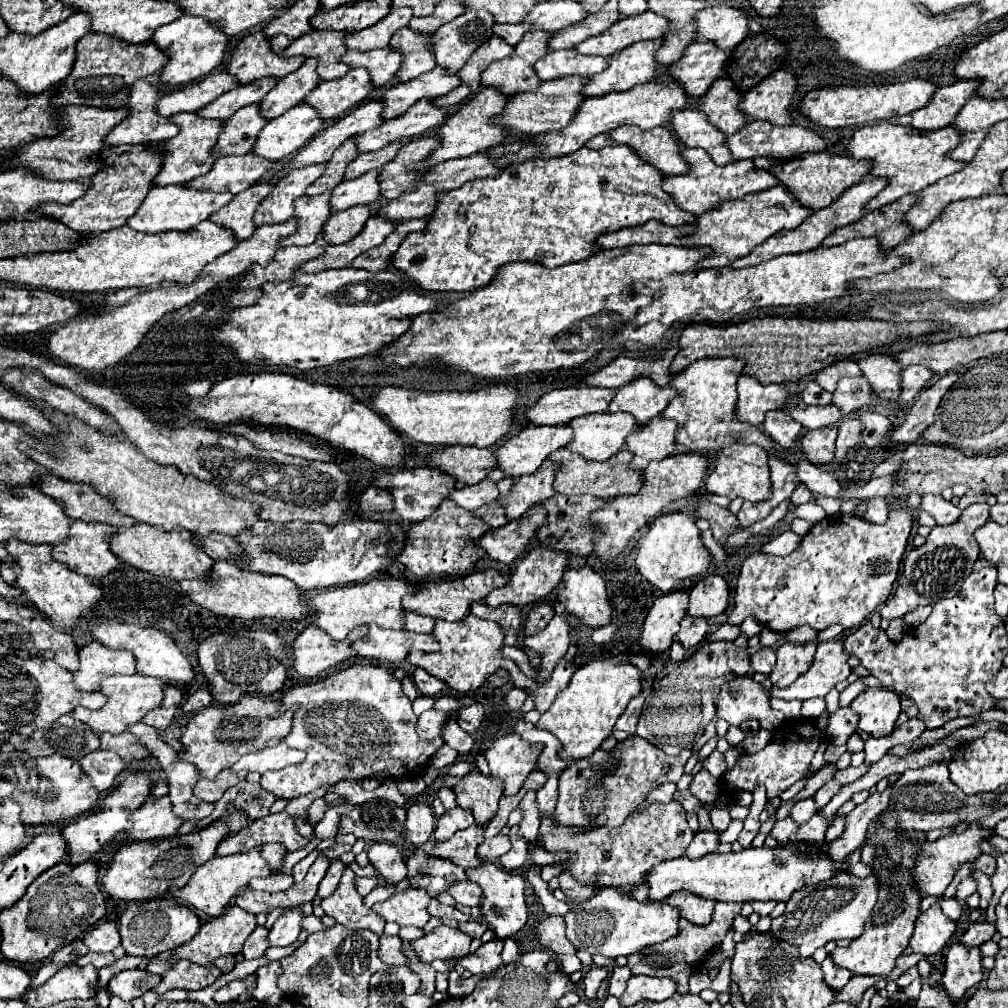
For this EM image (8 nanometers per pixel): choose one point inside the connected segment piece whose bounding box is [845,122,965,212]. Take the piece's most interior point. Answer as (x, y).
(910, 161)

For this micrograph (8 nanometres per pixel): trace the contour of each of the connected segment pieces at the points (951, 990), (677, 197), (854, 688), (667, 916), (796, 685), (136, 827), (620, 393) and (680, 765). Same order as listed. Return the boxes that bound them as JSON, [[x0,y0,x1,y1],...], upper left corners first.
[[941,944,983,1004],[663,148,777,216],[839,680,867,706],[567,888,679,958],[773,640,851,700],[125,796,181,842],[609,378,679,424],[553,736,691,832]]

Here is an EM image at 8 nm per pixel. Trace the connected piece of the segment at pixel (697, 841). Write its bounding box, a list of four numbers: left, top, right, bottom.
[685,832,719,858]

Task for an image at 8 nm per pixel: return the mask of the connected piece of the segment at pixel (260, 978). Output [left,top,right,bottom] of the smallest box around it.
[251,962,283,1004]

